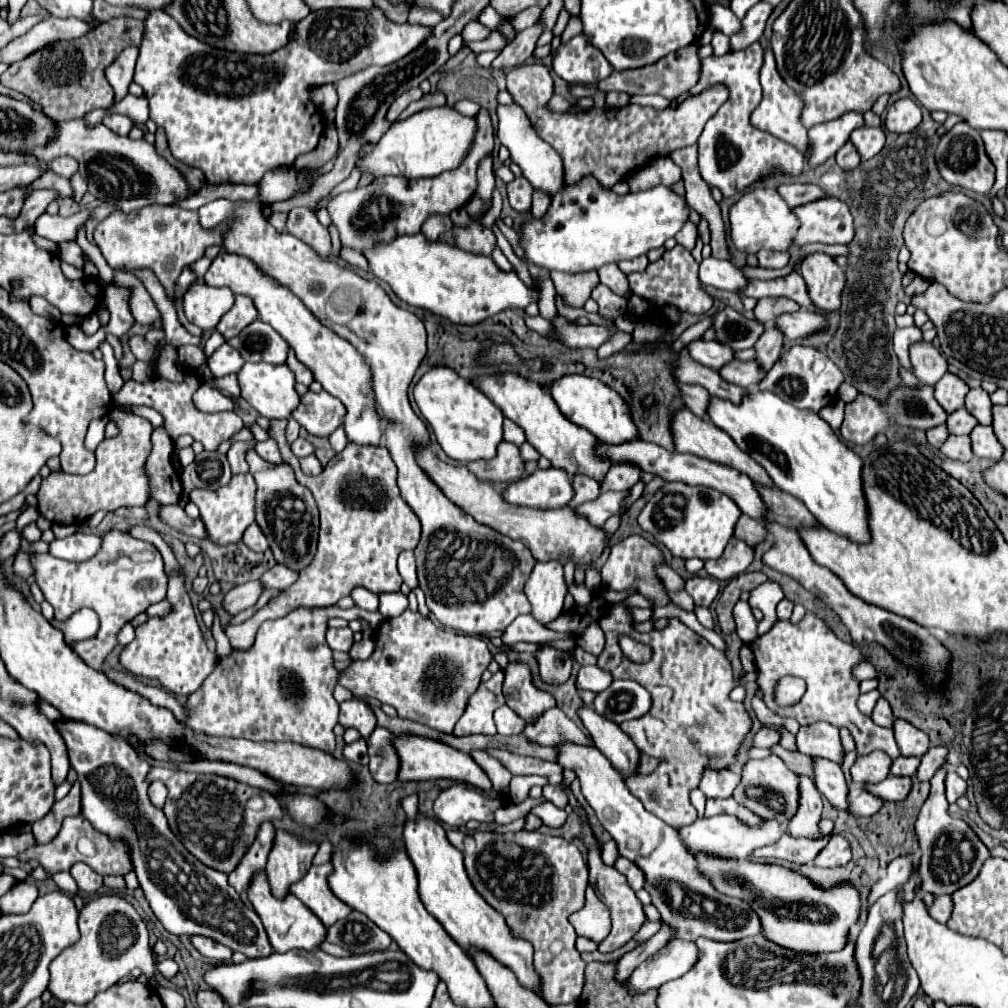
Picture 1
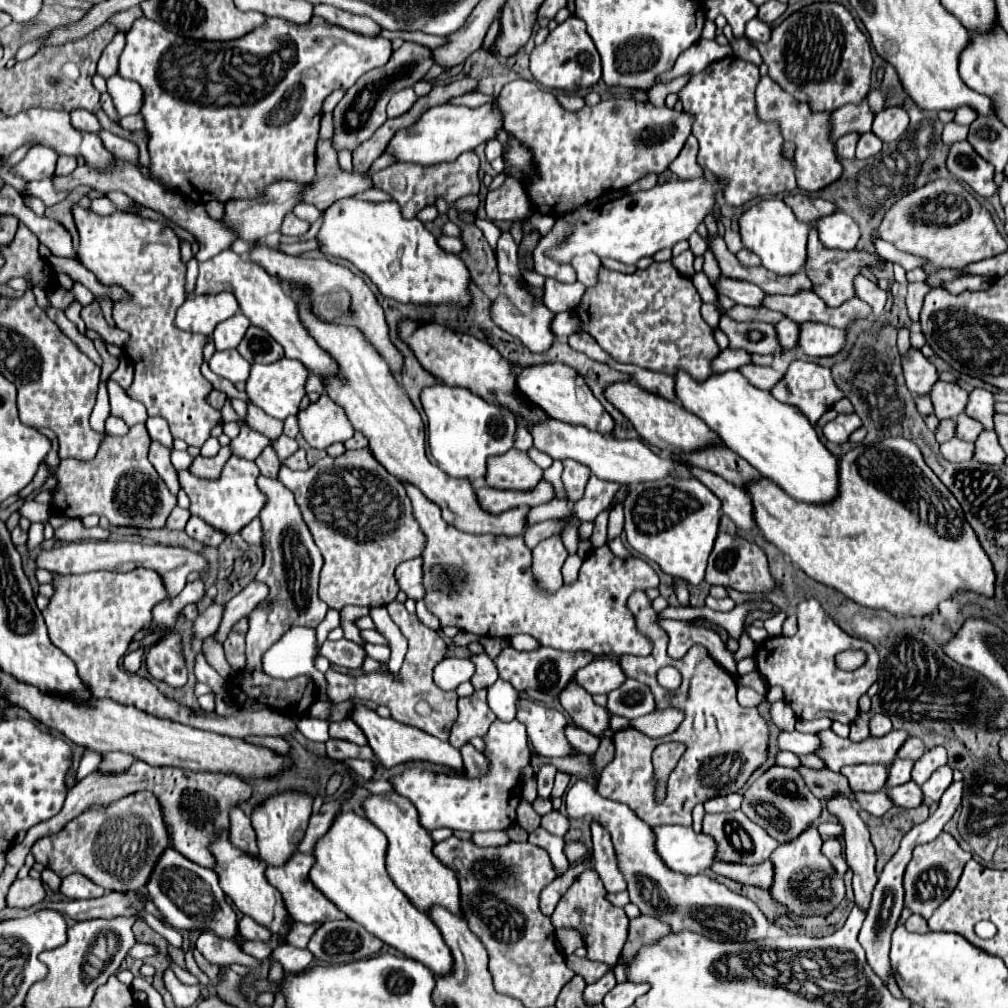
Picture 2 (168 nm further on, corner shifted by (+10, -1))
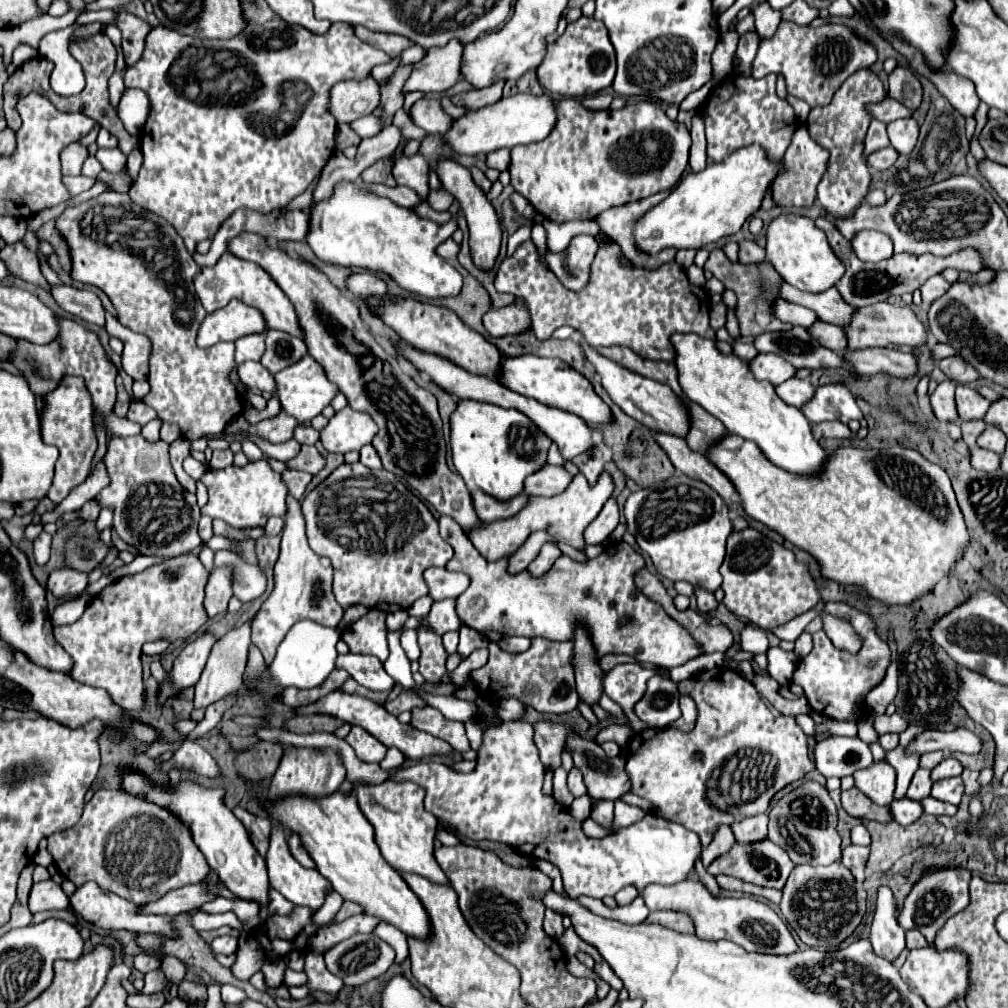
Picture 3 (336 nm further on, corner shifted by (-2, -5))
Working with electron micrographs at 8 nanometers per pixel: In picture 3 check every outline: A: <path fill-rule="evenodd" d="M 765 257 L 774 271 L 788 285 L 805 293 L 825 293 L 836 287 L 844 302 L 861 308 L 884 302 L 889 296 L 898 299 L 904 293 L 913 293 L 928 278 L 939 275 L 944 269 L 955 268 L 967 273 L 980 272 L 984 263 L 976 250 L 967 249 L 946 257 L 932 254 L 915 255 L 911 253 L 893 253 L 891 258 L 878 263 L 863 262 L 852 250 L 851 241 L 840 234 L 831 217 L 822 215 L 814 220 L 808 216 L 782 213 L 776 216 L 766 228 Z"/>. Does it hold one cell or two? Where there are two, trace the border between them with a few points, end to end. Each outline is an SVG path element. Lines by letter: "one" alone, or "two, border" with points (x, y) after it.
A: two, border (815, 221), (814, 223), (825, 234), (833, 253), (844, 266), (843, 274), (835, 286)

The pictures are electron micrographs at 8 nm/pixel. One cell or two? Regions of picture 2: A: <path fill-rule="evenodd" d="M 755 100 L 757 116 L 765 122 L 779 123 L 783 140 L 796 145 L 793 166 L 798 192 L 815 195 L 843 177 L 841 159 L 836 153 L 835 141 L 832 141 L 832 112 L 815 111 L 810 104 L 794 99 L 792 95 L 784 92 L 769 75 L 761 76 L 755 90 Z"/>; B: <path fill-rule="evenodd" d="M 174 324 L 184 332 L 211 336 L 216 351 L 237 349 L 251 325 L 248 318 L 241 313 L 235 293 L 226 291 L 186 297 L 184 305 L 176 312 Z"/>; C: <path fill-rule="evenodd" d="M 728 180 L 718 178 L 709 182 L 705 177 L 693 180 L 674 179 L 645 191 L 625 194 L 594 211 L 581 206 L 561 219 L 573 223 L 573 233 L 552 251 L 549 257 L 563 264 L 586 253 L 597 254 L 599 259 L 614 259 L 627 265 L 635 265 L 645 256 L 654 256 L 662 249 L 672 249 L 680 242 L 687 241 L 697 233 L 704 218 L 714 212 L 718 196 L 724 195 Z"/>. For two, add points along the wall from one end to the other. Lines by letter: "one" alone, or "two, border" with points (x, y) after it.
A: one
B: two, border (240, 313), (238, 312), (220, 322), (213, 329), (211, 335)
C: one

